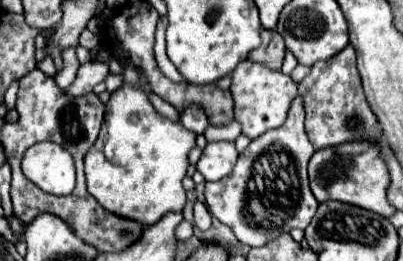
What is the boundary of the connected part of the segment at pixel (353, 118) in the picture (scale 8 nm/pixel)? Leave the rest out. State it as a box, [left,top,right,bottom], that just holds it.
[298,45,382,149]

